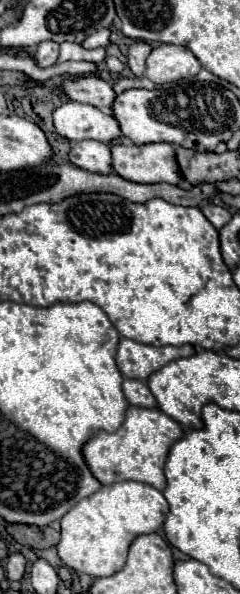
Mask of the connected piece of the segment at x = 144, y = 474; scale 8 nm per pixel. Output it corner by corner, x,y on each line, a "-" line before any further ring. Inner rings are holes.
130,406
126,412
126,420
118,432
98,432
84,444
82,452
92,474
102,484
136,480
142,484
150,484
158,490
164,490
166,488
166,476
164,476
166,456
168,456
170,446
182,436
184,436
182,426
170,416
166,416
160,408
150,410
150,408

